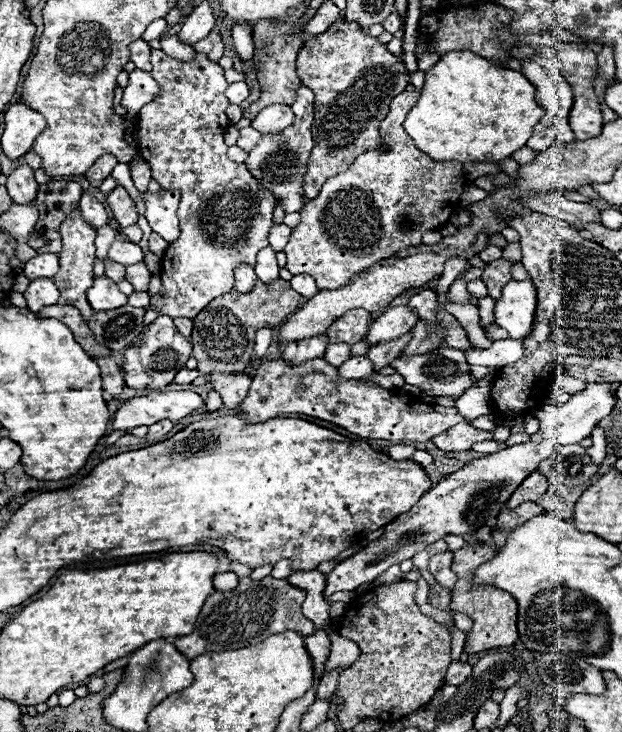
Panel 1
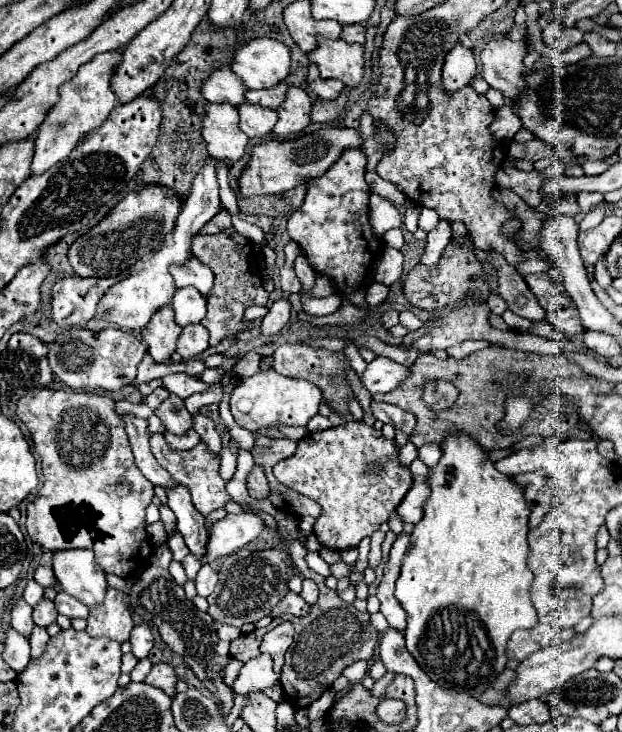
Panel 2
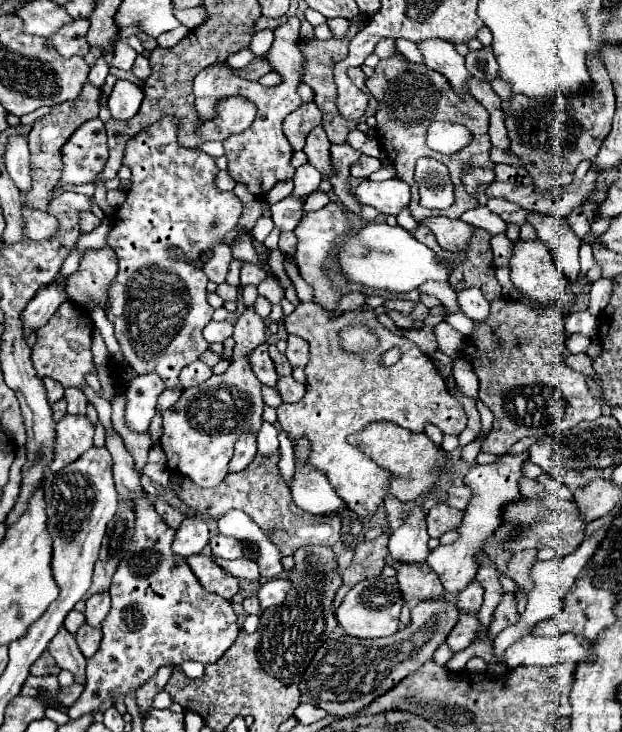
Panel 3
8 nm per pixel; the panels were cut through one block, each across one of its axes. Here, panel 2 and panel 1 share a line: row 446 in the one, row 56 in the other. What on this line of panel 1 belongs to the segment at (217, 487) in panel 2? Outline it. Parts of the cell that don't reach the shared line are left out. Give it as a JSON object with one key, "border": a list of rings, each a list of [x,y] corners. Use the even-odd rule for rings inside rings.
{"border":[[[152,50],[152,76],[160,84],[160,94],[150,104],[142,106],[138,112],[138,154],[150,164],[152,178],[160,182],[164,190],[182,190],[182,200],[178,206],[180,218],[180,238],[168,246],[160,264],[162,264],[162,286],[166,298],[152,296],[150,302],[160,306],[160,314],[172,318],[194,318],[210,300],[230,292],[234,288],[234,266],[240,262],[256,264],[256,254],[260,248],[268,246],[268,234],[272,228],[272,210],[276,208],[274,196],[256,184],[248,170],[242,164],[232,162],[226,156],[228,146],[224,144],[224,130],[228,128],[226,108],[226,88],[224,70],[218,62],[208,60],[196,52],[190,62],[172,60],[162,50]]]}

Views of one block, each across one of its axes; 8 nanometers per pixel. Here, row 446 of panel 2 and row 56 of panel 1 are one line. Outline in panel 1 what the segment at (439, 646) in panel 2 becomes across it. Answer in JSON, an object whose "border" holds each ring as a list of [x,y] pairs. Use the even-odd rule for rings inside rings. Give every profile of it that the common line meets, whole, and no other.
{"border":[[[468,50],[448,52],[430,72],[426,72],[424,88],[416,106],[404,120],[404,130],[412,136],[416,148],[434,160],[498,162],[526,146],[526,140],[532,136],[536,122],[544,116],[544,108],[538,106],[534,96],[536,88],[522,76],[522,72],[500,68]]]}

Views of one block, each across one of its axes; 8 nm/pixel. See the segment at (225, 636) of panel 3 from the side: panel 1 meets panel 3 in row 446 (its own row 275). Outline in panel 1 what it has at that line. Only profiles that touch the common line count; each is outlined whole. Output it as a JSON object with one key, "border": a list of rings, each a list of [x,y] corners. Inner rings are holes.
{"border":[[[104,260],[104,264],[106,264],[106,276],[112,278],[114,282],[120,282],[126,278],[126,270],[122,264],[118,264],[114,260]]]}

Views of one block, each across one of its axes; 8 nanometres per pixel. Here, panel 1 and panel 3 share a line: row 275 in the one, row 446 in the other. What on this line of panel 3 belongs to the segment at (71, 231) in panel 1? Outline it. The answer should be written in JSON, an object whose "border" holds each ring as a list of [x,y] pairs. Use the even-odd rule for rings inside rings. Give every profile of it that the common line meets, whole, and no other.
{"border":[[[66,414],[56,424],[56,450],[54,450],[54,460],[50,464],[50,472],[58,472],[60,468],[80,458],[80,454],[90,450],[92,436],[94,436],[94,426],[86,416]]]}

